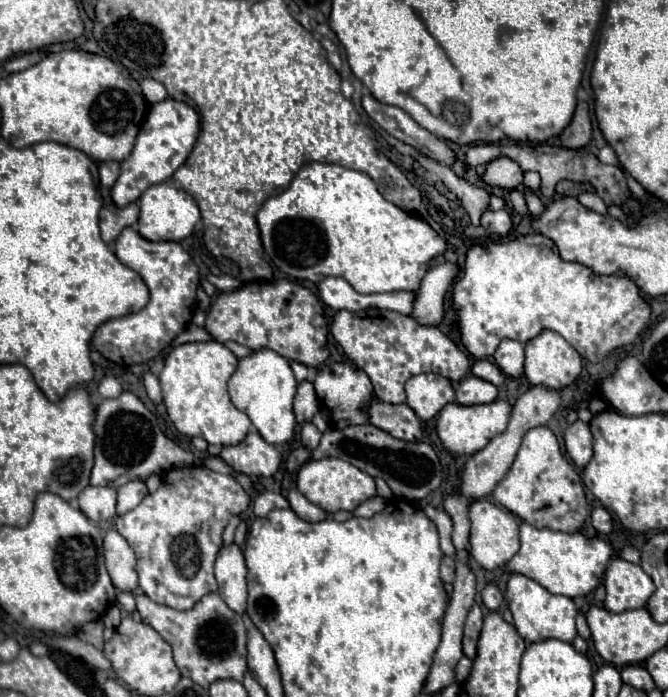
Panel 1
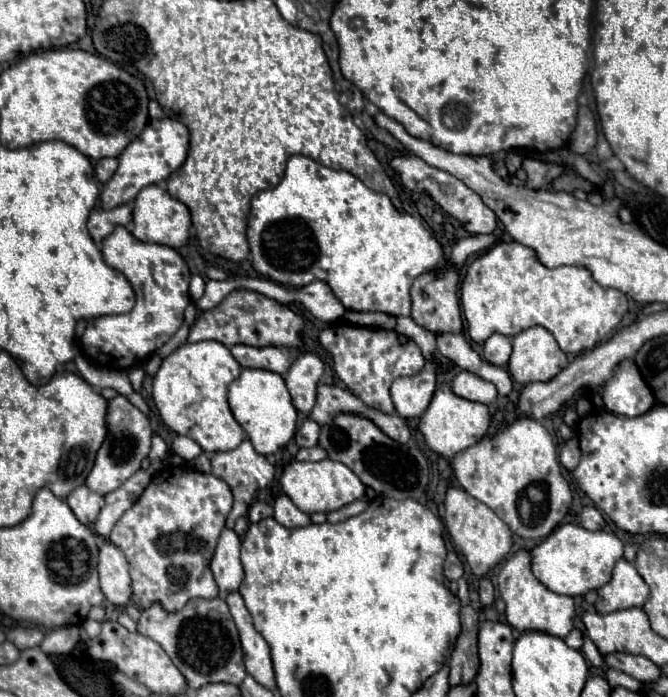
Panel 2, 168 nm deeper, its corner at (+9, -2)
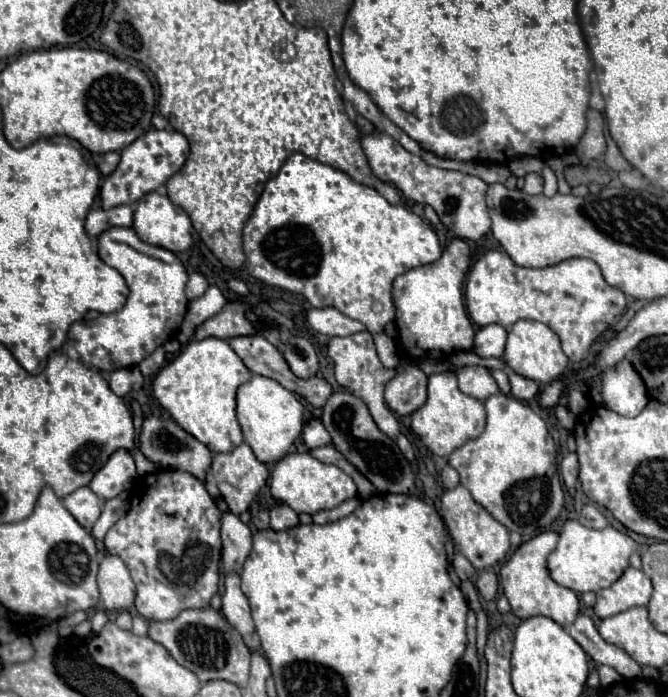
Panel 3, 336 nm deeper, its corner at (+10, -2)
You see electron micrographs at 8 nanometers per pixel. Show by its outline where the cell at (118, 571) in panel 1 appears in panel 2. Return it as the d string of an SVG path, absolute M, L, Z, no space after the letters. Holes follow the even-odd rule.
M109 542L99 550L99 582L105 598L111 604L121 608L127 606L127 602L131 600L129 562L125 554Z

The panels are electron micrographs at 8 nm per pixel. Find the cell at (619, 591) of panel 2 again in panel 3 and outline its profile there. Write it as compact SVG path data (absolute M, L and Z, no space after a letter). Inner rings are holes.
M630 566L612 586L600 590L596 596L594 614L598 618L608 618L634 606L646 606L652 596L652 584L642 570Z

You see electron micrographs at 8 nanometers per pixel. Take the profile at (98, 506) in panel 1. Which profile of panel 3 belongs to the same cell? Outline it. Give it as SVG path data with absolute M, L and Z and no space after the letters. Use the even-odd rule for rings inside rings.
M78 488L72 494L68 494L64 500L64 506L70 510L70 514L78 520L80 526L84 526L88 532L92 530L94 522L104 510L104 500L98 498L90 488Z

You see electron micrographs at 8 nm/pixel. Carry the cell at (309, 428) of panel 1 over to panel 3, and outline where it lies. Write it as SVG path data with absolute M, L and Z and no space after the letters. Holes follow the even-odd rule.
M312 418L306 422L302 436L304 436L304 442L308 448L318 448L318 446L330 444L330 434L326 432L324 424L318 418Z

